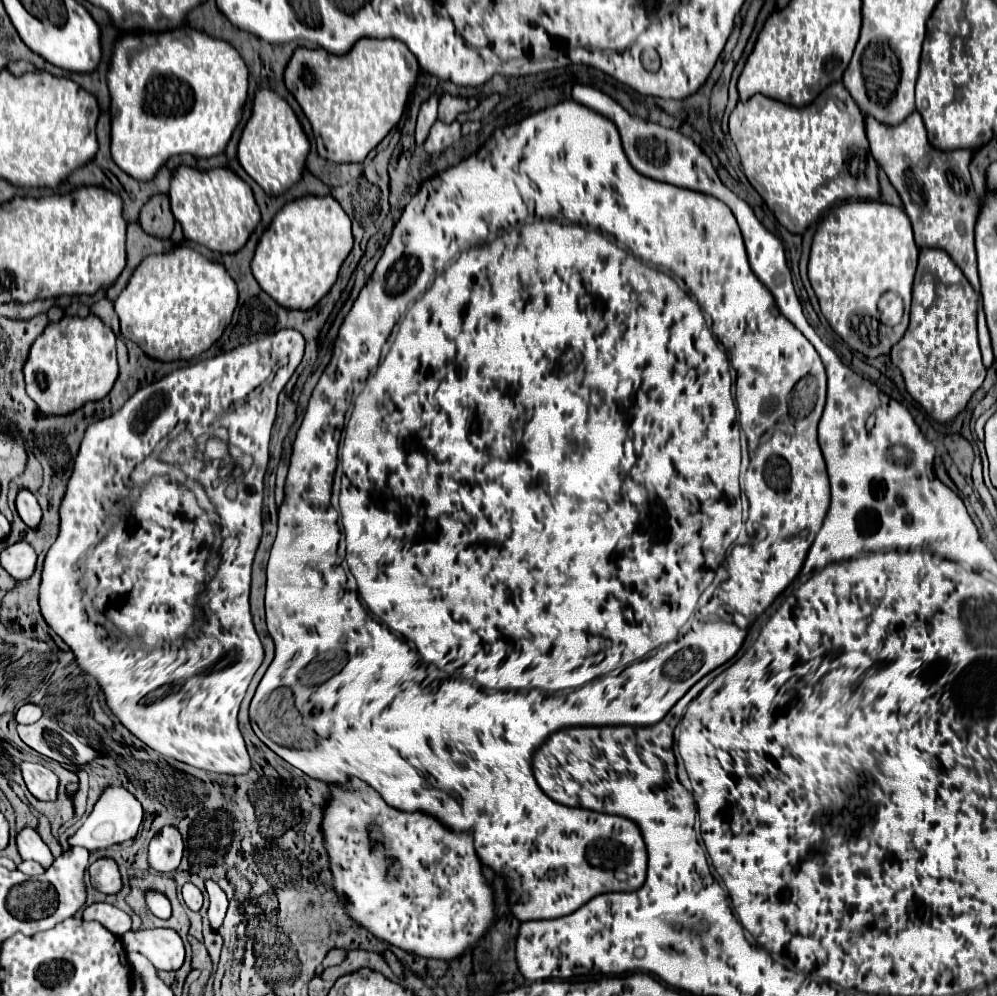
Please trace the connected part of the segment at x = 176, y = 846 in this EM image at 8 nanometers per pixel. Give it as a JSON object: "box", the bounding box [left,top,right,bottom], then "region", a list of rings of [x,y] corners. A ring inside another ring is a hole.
{"box":[148,825,184,873],"region":[[[166,825],[150,841],[150,847],[148,847],[150,865],[162,873],[174,871],[180,865],[182,853],[184,853],[184,839],[174,825]]]}

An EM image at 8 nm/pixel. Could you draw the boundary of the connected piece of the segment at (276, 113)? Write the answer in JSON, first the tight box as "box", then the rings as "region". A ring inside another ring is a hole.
{"box":[238,89,310,195],"region":[[[266,89],[258,91],[252,117],[246,123],[238,143],[238,161],[244,167],[244,171],[268,195],[282,195],[302,179],[306,171],[308,153],[310,153],[310,143],[290,105],[272,91]]]}

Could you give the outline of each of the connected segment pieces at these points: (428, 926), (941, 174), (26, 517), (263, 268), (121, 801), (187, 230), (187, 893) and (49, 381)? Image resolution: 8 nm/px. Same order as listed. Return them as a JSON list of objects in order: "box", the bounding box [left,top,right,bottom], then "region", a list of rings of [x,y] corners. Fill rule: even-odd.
[{"box":[322,779,494,961],"region":[[[352,779],[352,785],[346,785],[346,787],[330,787],[330,793],[332,793],[332,801],[326,807],[326,815],[324,815],[324,821],[322,821],[322,831],[324,831],[324,837],[326,837],[326,849],[328,849],[330,863],[332,863],[334,889],[338,891],[340,897],[344,895],[346,909],[358,925],[366,927],[370,933],[374,933],[376,937],[388,941],[394,947],[418,953],[420,957],[432,957],[432,959],[444,959],[444,961],[460,957],[466,947],[472,947],[488,931],[488,927],[492,925],[492,917],[494,917],[494,899],[492,899],[490,885],[482,877],[482,865],[480,865],[480,861],[474,853],[470,835],[456,835],[456,833],[448,831],[446,827],[442,827],[430,815],[396,811],[396,809],[388,807],[376,791],[372,791],[366,783],[362,783],[358,779]]]},{"box":[864,111,980,293],"region":[[[914,111],[906,121],[894,127],[886,127],[871,116],[865,116],[864,123],[874,159],[886,171],[890,183],[904,201],[906,215],[910,217],[914,227],[916,245],[944,249],[952,257],[952,261],[962,269],[974,291],[980,293],[974,251],[974,223],[980,207],[978,203],[972,203],[972,179],[968,169],[974,151],[938,151],[930,147],[926,127],[918,111]]]},{"box":[16,489,42,527],"region":[[[20,489],[16,495],[16,511],[28,527],[38,527],[42,519],[42,509],[36,503],[36,497],[28,489]]]},{"box":[252,195,352,311],"region":[[[330,195],[302,197],[284,205],[260,237],[252,259],[252,273],[278,305],[308,311],[332,289],[352,245],[352,223],[338,201]]]},{"box":[68,787,142,851],"region":[[[108,787],[102,793],[102,797],[98,799],[98,803],[94,805],[94,809],[88,815],[88,819],[84,821],[84,825],[76,831],[76,835],[72,835],[68,839],[68,843],[86,847],[90,851],[92,849],[108,849],[112,845],[134,841],[138,835],[140,823],[142,823],[142,805],[138,803],[138,799],[134,799],[134,795],[130,795],[122,787]]]},{"box":[170,167,260,253],"region":[[[178,167],[172,177],[170,207],[188,241],[220,253],[236,253],[242,249],[260,223],[260,211],[252,189],[232,169],[198,171],[192,167]]]},{"box":[182,883,202,911],"region":[[[186,883],[182,887],[182,897],[184,897],[184,903],[192,911],[200,911],[200,907],[202,907],[202,891],[194,883]]]},{"box":[24,315,118,415],"region":[[[96,315],[82,317],[62,317],[58,323],[48,323],[42,335],[30,349],[30,357],[24,365],[26,393],[36,401],[36,405],[50,415],[72,413],[76,407],[82,407],[86,401],[102,399],[114,385],[118,377],[116,365],[116,335],[114,331]]]}]

